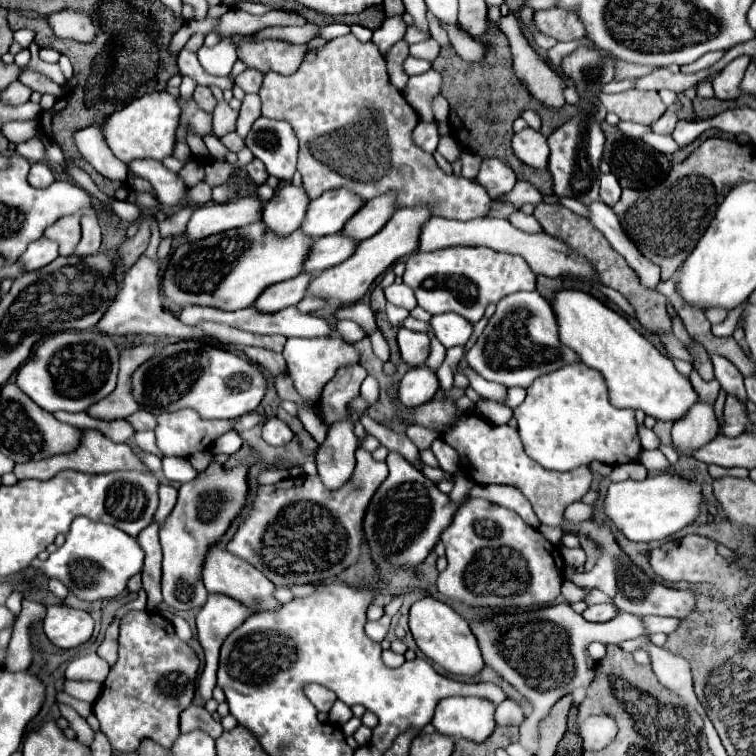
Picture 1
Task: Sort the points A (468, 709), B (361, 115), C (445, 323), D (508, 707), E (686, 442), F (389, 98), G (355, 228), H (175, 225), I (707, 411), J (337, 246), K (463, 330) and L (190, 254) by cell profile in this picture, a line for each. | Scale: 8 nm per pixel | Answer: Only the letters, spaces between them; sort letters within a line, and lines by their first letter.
A
B F
C K
D
E I
G
H
J
L

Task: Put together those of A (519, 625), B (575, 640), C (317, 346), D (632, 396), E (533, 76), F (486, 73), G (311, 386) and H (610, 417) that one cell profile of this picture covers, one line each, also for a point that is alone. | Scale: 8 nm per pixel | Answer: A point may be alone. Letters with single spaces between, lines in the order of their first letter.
A B
C G
D
E
F
H

